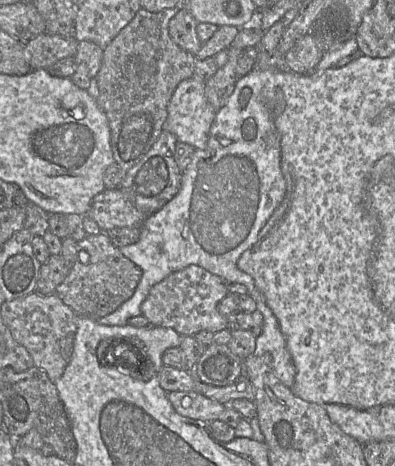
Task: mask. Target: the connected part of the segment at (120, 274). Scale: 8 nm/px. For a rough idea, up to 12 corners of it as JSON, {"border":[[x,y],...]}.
{"border":[[103,231],[77,242],[55,293],[98,321],[132,297],[142,270]]}

